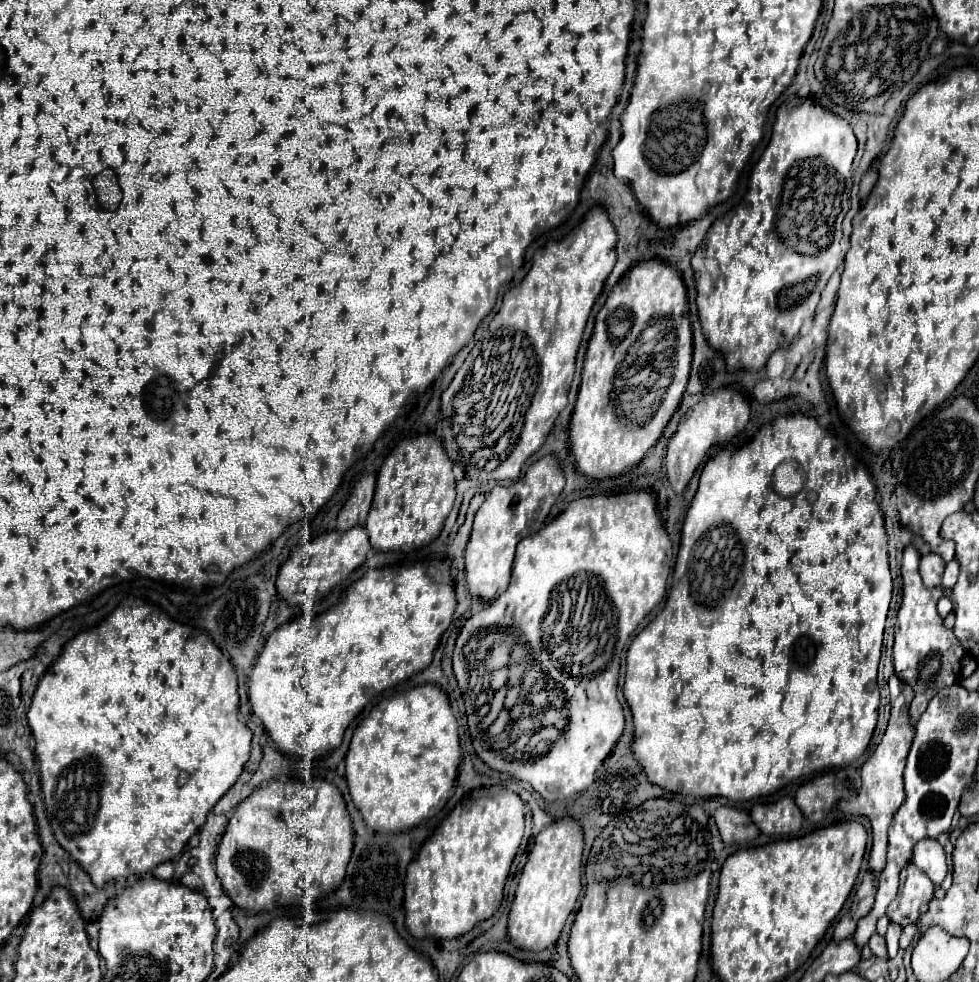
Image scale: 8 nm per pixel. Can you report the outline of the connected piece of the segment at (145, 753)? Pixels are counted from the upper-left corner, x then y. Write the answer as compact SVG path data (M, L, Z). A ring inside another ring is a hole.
M131 599L117 605L115 611L99 625L77 633L73 639L65 643L59 659L41 677L27 719L35 737L35 755L39 759L41 789L53 833L61 847L67 847L71 857L91 875L93 883L97 883L99 887L107 881L115 881L117 877L145 875L153 871L155 865L177 857L187 845L189 837L195 831L199 831L199 827L205 823L205 817L213 809L213 805L237 781L239 773L245 767L245 761L249 759L253 739L253 731L239 721L237 671L231 659L227 659L221 653L221 649L205 630L182 624L169 617L165 611L161 611L157 605L139 599ZM185 771L189 773L189 781L185 785L179 785L177 779Z

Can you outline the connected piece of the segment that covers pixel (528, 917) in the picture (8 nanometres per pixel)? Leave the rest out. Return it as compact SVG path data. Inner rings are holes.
M563 817L553 825L541 829L529 851L529 859L523 867L515 899L509 911L509 937L521 949L547 949L551 947L573 911L581 885L581 857L583 857L583 827L577 819Z

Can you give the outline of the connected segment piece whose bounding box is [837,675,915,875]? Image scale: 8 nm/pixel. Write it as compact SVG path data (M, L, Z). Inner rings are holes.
M893 675L889 679L889 691L891 691L891 719L887 725L887 731L883 735L883 741L877 745L877 749L873 751L873 755L865 761L865 765L861 767L861 791L855 799L847 801L841 799L837 803L839 811L845 817L851 815L865 815L871 821L873 827L873 849L871 849L871 871L875 875L881 873L881 869L885 867L885 855L887 855L887 833L889 827L893 823L895 811L899 809L899 805L905 799L905 791L903 791L903 769L905 769L905 759L913 741L913 727L909 723L909 703L915 695L913 687L905 681L899 681L897 675Z

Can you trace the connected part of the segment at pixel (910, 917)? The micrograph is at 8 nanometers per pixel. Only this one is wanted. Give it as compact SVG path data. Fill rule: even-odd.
M909 863L901 871L899 893L887 907L887 917L899 925L917 923L917 919L929 909L931 899L933 899L933 883L923 871L919 871L913 863Z

